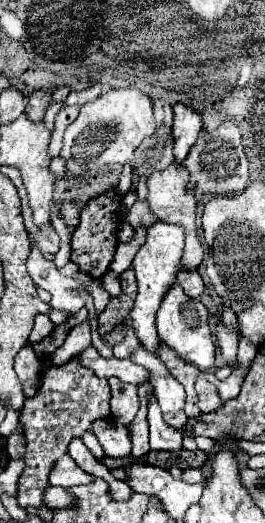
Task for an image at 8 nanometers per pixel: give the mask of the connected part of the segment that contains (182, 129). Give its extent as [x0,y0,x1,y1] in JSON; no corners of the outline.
[173,104,201,162]

